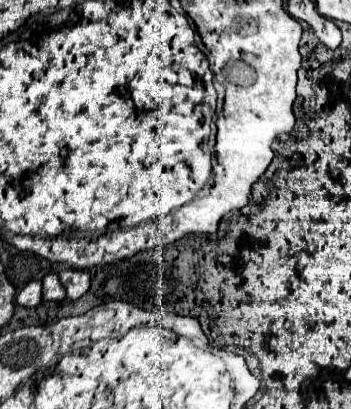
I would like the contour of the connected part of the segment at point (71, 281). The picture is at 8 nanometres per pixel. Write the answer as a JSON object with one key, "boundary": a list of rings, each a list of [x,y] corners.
{"boundary":[[[69,268],[69,270],[59,272],[59,278],[61,278],[63,286],[67,288],[67,298],[71,298],[71,300],[81,298],[91,286],[91,274],[85,270]]]}

